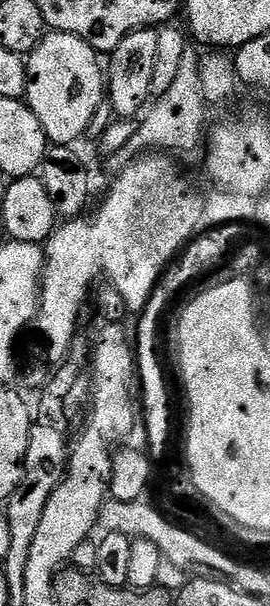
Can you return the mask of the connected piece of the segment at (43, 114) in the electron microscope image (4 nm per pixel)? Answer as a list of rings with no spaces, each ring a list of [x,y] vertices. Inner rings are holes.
[[[60,32],[46,33],[45,39],[40,42],[28,55],[29,83],[24,101],[35,112],[39,124],[43,128],[46,139],[61,148],[69,148],[72,142],[77,142],[86,137],[88,125],[101,101],[107,98],[107,78],[103,73],[103,62],[99,59],[98,51],[87,45],[83,39],[74,34]]]

